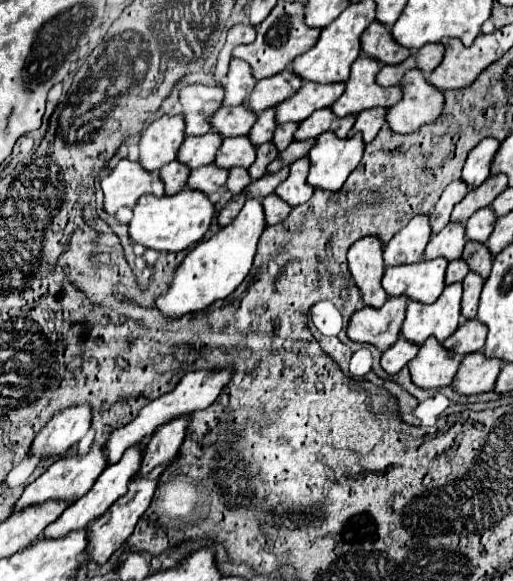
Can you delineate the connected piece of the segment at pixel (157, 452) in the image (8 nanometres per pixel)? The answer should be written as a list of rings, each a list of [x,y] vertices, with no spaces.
[[[189,414],[177,416],[175,420],[169,420],[167,424],[161,424],[153,432],[153,436],[151,436],[151,440],[145,448],[145,454],[143,454],[139,476],[149,474],[151,470],[167,466],[171,462],[171,458],[177,454],[181,442],[185,440],[189,420],[191,420]]]

